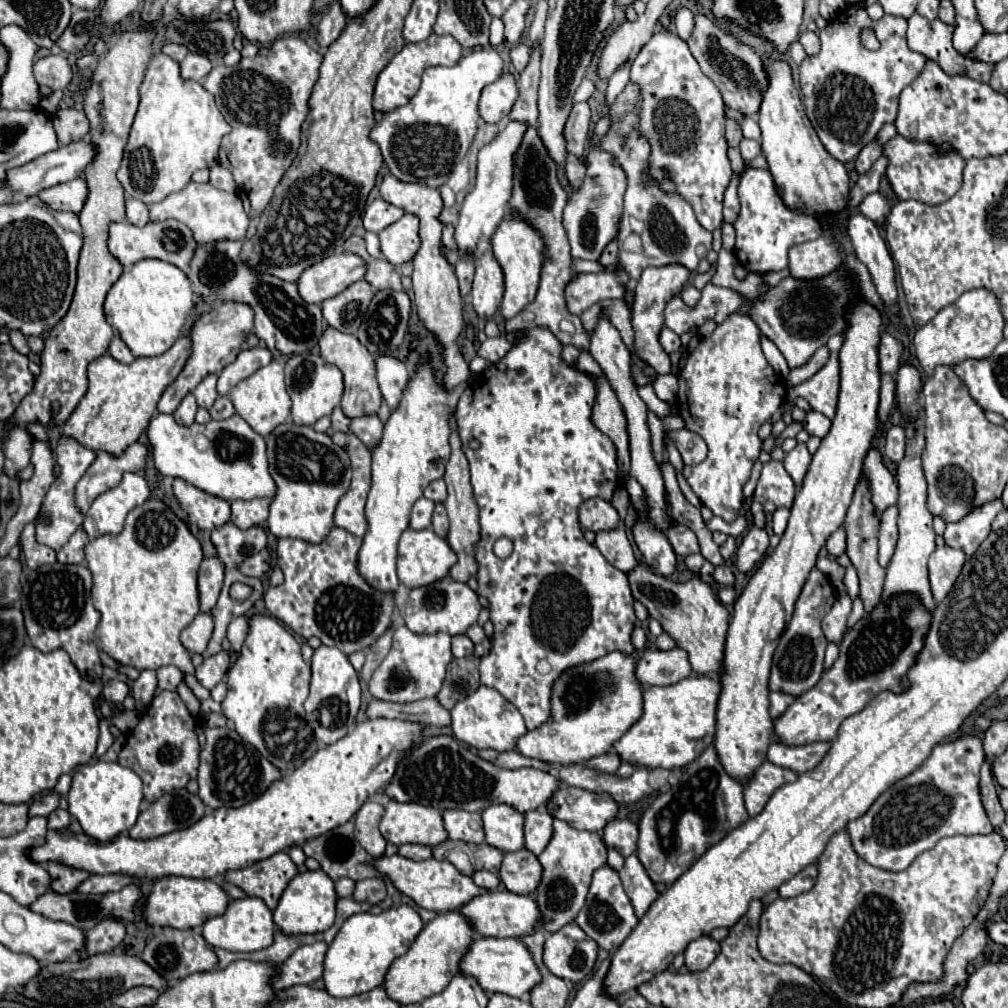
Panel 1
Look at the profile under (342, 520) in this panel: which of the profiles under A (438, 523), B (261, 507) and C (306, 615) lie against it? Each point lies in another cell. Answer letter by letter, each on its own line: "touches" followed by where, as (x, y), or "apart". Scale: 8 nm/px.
A: apart
B: apart
C: touches (348, 531)

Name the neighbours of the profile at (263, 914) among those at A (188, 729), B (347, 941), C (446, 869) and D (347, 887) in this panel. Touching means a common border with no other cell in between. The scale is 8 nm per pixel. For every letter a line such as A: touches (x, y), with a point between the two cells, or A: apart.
A: apart
B: apart
C: apart
D: apart

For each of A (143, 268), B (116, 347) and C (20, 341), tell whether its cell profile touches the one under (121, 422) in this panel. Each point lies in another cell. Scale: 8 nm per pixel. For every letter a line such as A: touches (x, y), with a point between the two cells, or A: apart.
A: touches (172, 344)
B: touches (119, 360)
C: apart

